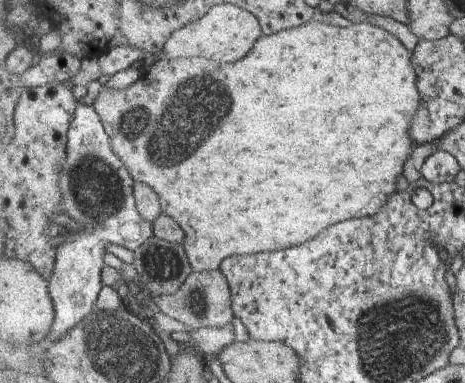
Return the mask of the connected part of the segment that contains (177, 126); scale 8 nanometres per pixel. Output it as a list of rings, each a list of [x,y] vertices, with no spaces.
[[[311,21],[303,26],[285,29],[278,33],[263,34],[244,59],[236,63],[223,63],[223,66],[218,66],[217,70],[213,72],[213,80],[222,82],[229,96],[227,98],[229,112],[221,116],[219,124],[217,120],[207,118],[207,114],[201,112],[201,110],[217,110],[217,106],[205,108],[201,104],[199,106],[189,104],[191,98],[185,100],[185,94],[191,94],[191,92],[189,90],[185,92],[185,84],[183,84],[183,88],[177,90],[173,104],[163,114],[159,130],[153,136],[151,136],[153,118],[149,118],[139,138],[135,140],[127,138],[127,134],[123,132],[123,140],[117,138],[111,141],[113,146],[116,145],[115,152],[128,166],[136,182],[151,185],[159,193],[162,212],[175,218],[176,224],[181,227],[182,232],[185,232],[185,240],[182,245],[185,248],[185,257],[190,260],[191,268],[199,272],[217,271],[221,263],[229,257],[284,251],[291,246],[299,246],[299,244],[313,240],[326,228],[341,221],[365,218],[377,214],[384,207],[387,199],[397,190],[397,180],[403,174],[405,162],[419,146],[414,141],[411,131],[414,118],[422,107],[422,94],[418,87],[418,76],[412,58],[413,53],[397,36],[371,22],[338,27],[326,22]]]

